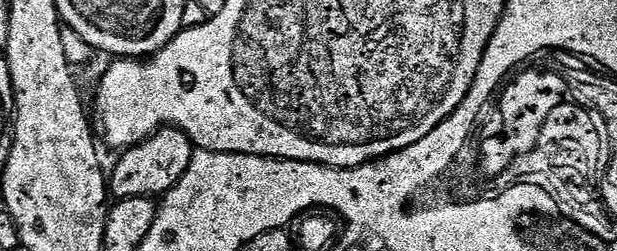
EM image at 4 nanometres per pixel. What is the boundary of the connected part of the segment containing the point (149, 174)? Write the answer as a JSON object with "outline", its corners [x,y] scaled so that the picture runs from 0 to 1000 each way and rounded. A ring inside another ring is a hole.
{"outline":[[[266,498],[235,546],[227,570],[196,598],[185,677],[175,689],[175,769],[180,789],[199,801],[222,785],[261,789],[292,729],[311,649],[318,582],[306,538],[285,498]]]}

